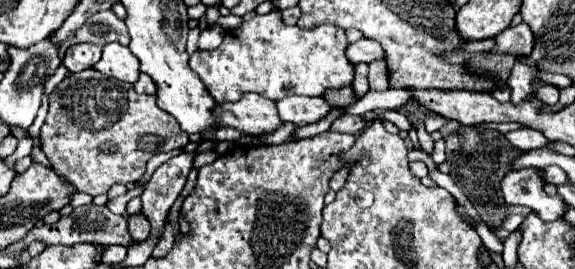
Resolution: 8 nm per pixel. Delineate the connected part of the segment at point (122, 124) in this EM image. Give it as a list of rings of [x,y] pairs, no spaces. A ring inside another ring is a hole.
[[[93,69],[69,73],[57,85],[57,89],[49,95],[49,113],[41,127],[41,151],[47,155],[51,167],[75,185],[77,191],[91,197],[107,193],[113,183],[135,183],[145,173],[149,157],[161,151],[183,149],[187,143],[189,135],[179,129],[177,121],[169,113],[157,107],[155,95],[137,95],[133,85],[109,79]]]

